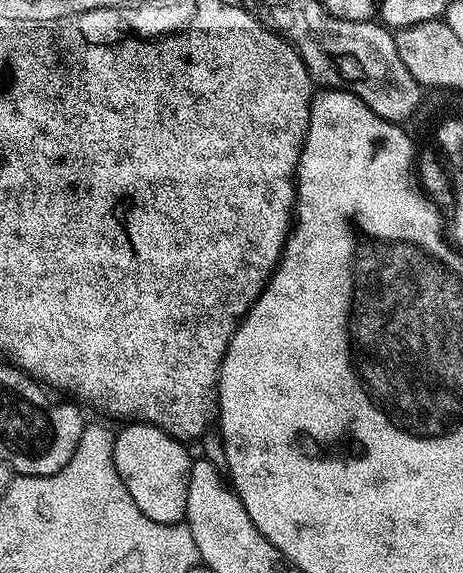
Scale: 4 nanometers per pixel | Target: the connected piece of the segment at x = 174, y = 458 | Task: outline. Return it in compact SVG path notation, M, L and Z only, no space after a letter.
M129 423L115 435L113 460L132 500L150 520L177 525L185 519L192 456L178 439L146 423Z

